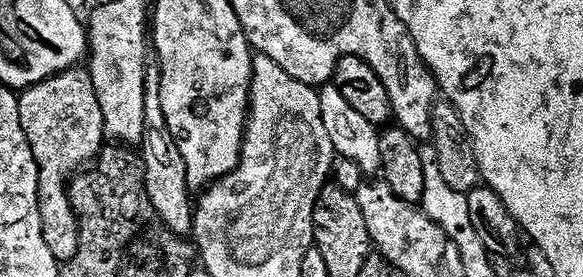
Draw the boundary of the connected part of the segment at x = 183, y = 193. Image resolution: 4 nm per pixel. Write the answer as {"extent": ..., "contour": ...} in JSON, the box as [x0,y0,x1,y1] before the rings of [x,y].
{"extent":[142,62,194,237],"contour":[[[156,62],[149,63],[146,74],[146,118],[142,159],[146,174],[146,194],[150,194],[150,202],[154,202],[154,210],[158,210],[158,218],[162,218],[162,222],[166,222],[166,226],[176,236],[191,237],[194,192],[188,186],[186,162],[182,162],[182,153],[170,134],[170,126],[166,126],[166,114],[162,112],[162,74],[160,65]]]}

